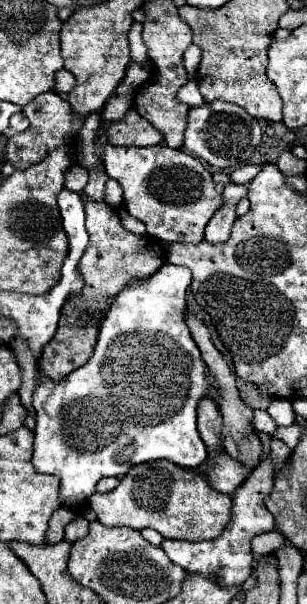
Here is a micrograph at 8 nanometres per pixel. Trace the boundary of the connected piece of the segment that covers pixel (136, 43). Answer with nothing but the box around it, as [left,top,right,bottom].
[127,22,149,63]

